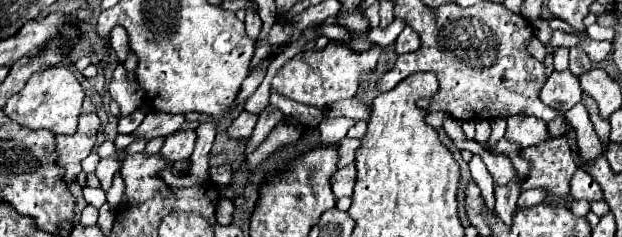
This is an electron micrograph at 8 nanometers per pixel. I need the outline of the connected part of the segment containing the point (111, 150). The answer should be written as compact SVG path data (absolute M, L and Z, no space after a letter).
M105 140L101 146L99 146L99 150L97 150L97 154L101 156L101 158L105 158L105 156L125 156L125 150L117 150L117 146L115 146L115 142L111 142L111 140Z

